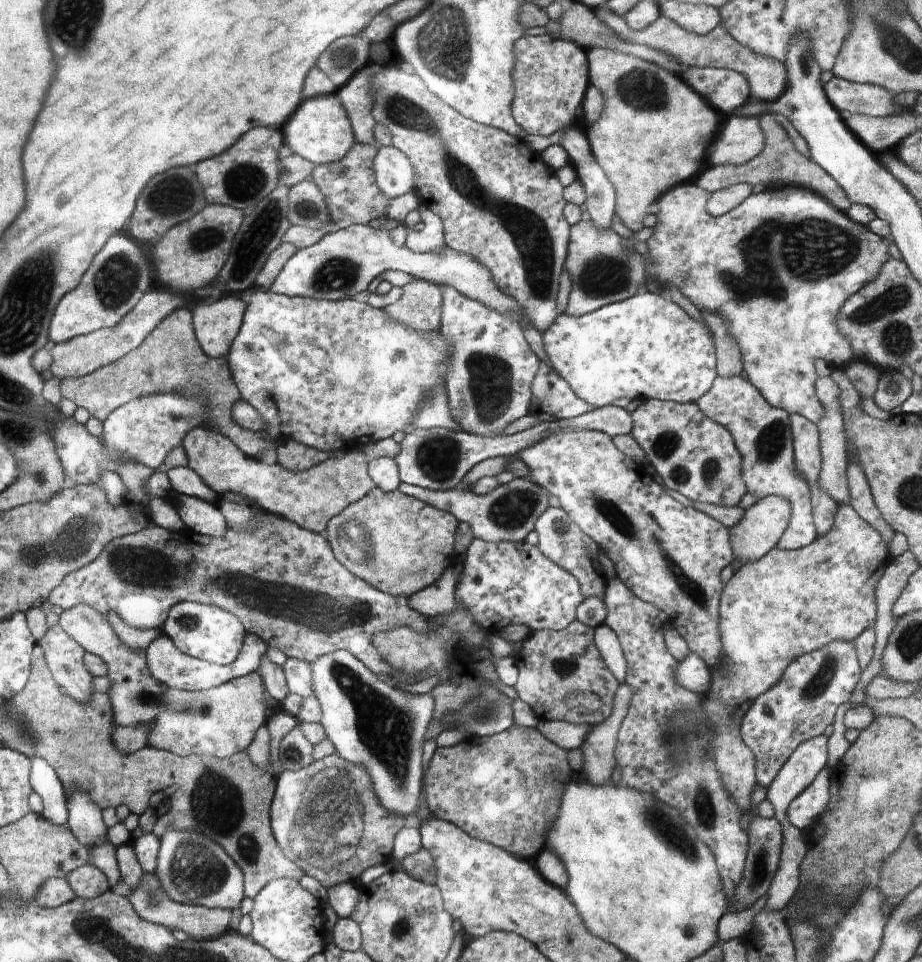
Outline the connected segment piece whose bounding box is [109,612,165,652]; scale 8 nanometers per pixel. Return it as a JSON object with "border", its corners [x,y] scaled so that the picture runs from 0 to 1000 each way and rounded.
{"border":[[[128,636],[118,638],[119,649],[124,653],[124,657],[130,661],[130,665],[148,676],[148,678],[159,678],[163,672],[167,670],[169,665],[179,659],[178,655],[155,655],[141,651],[139,647],[134,647],[134,642]]]}

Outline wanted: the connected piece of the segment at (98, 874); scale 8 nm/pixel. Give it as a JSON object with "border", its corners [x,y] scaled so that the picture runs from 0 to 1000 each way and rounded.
{"border":[[[101,896],[78,906],[74,915],[85,927],[85,932],[93,935],[112,931],[121,924],[118,912]]]}

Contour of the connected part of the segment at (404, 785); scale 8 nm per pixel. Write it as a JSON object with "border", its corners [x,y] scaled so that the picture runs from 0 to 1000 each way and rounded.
{"border":[[[372,675],[351,680],[350,682],[343,684],[343,687],[335,691],[337,694],[337,708],[338,715],[341,715],[341,723],[349,735],[349,749],[346,753],[349,753],[354,766],[363,773],[363,782],[367,782],[367,784],[369,784],[371,788],[376,789],[377,792],[393,794],[393,796],[399,800],[399,805],[403,807],[403,817],[407,818],[408,830],[412,832],[412,838],[416,838],[421,844],[425,844],[425,846],[434,846],[434,848],[438,848],[445,856],[451,857],[448,849],[450,849],[451,844],[453,844],[453,834],[456,833],[456,823],[458,823],[460,809],[458,789],[460,767],[463,764],[463,760],[466,758],[469,746],[472,741],[472,730],[469,728],[466,720],[445,721],[445,719],[431,716],[422,709],[411,706],[406,699],[398,694],[397,690],[390,688],[390,686],[386,684],[385,681],[382,681],[380,677]]]}

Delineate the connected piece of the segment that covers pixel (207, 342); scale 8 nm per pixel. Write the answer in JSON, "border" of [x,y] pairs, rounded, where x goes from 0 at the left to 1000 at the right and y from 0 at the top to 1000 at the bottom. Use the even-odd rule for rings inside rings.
{"border":[[[243,307],[232,316],[217,316],[210,324],[213,346],[223,368],[232,373],[247,371],[264,340],[268,316],[257,307]]]}

